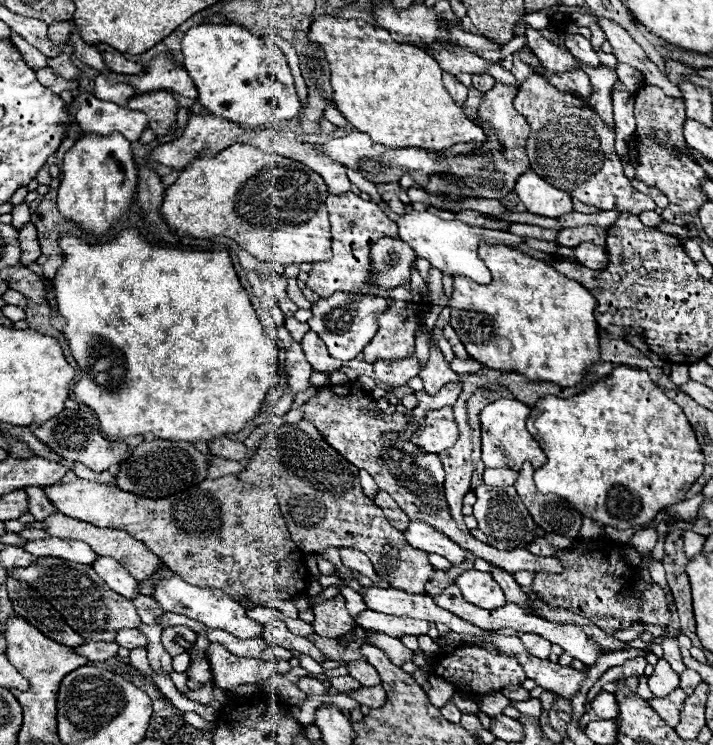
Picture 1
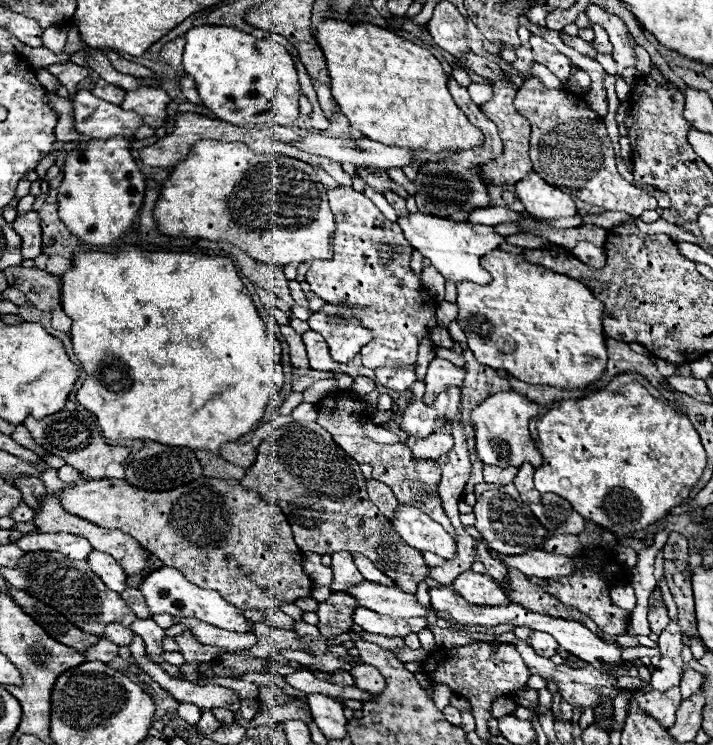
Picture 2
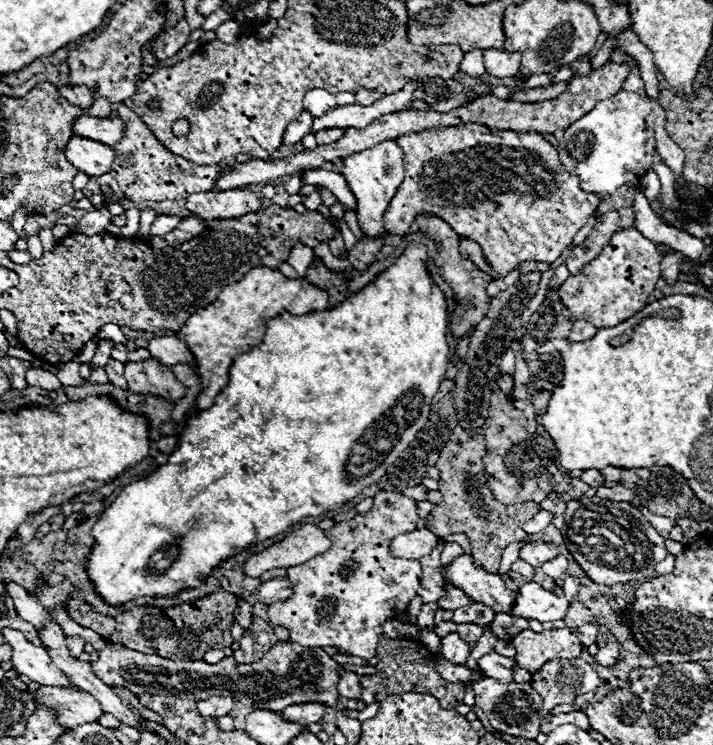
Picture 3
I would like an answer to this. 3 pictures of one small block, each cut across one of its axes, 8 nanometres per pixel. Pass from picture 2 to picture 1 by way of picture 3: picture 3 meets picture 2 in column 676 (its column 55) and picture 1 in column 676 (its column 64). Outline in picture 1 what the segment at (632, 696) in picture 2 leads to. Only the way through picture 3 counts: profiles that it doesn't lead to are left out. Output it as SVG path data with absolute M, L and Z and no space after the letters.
M676 688L670 696L666 698L652 698L648 700L648 704L660 714L660 718L668 724L668 726L678 726L680 722L680 712L682 712L682 704L686 700L686 692L682 688Z

